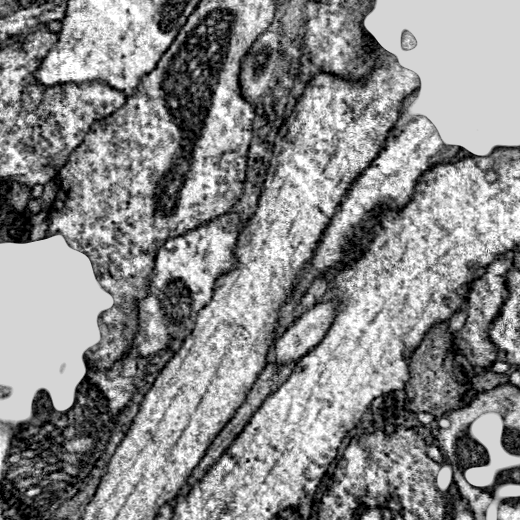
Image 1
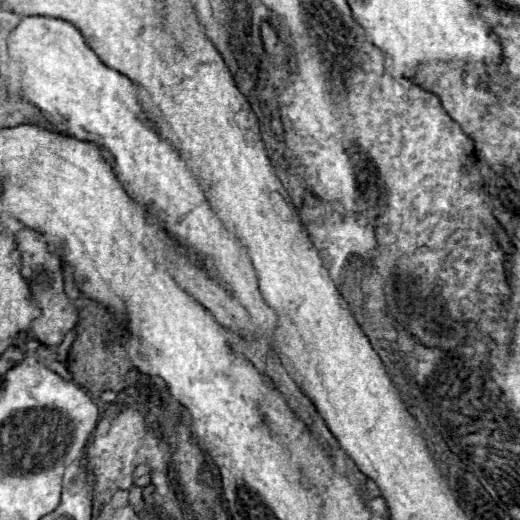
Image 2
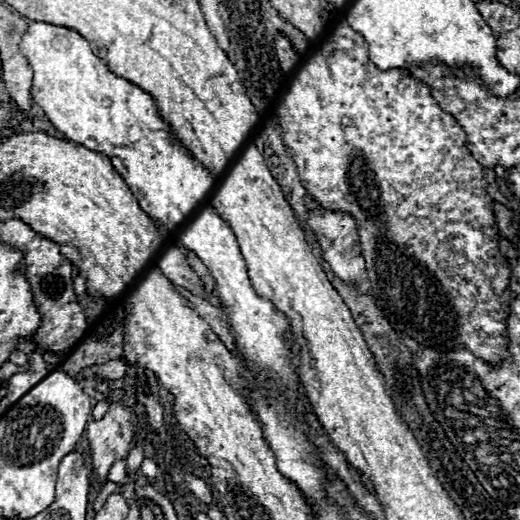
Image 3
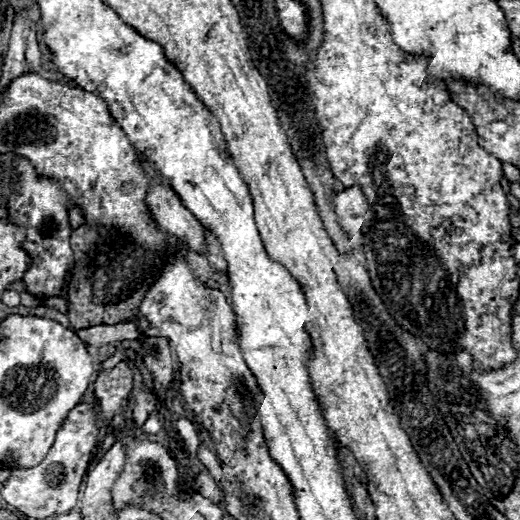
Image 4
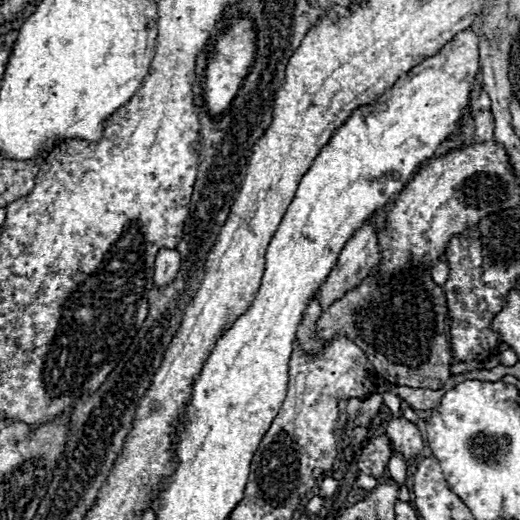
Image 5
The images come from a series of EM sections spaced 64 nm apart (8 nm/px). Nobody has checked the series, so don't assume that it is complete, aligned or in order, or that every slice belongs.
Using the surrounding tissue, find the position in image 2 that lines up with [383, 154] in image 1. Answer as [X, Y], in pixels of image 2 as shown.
[147, 131]

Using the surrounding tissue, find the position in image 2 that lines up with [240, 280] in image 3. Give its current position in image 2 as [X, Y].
[251, 290]

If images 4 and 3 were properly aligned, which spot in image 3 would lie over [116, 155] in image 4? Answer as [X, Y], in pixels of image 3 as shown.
[122, 213]

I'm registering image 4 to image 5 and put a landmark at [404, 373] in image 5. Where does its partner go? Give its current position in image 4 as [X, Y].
[112, 311]

